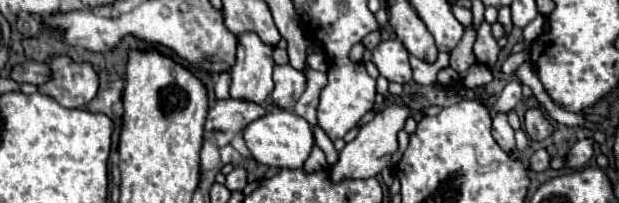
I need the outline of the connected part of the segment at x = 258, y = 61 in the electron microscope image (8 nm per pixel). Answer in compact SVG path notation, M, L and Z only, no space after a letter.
M258 34L238 36L236 66L230 70L230 98L264 104L274 90L272 46L266 46Z

